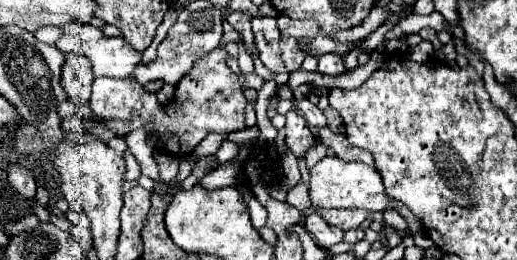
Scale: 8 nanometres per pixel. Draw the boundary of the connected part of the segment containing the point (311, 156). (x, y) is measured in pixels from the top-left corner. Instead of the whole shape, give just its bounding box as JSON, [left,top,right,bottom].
[305,141,327,167]

